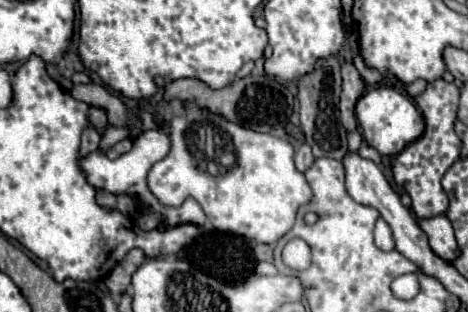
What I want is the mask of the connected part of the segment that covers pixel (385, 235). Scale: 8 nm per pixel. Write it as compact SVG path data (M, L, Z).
M379 218L376 222L374 228L374 242L382 251L392 251L392 249L394 249L392 231L382 218Z

